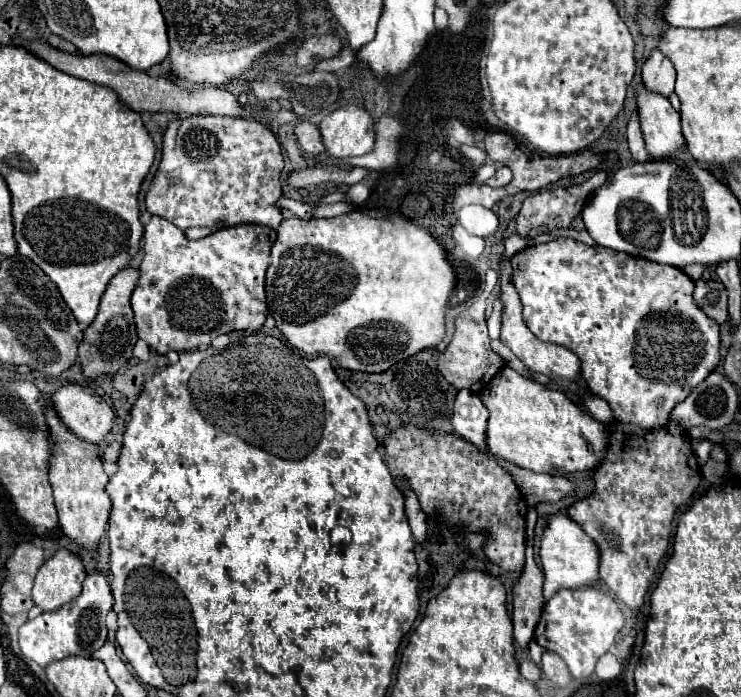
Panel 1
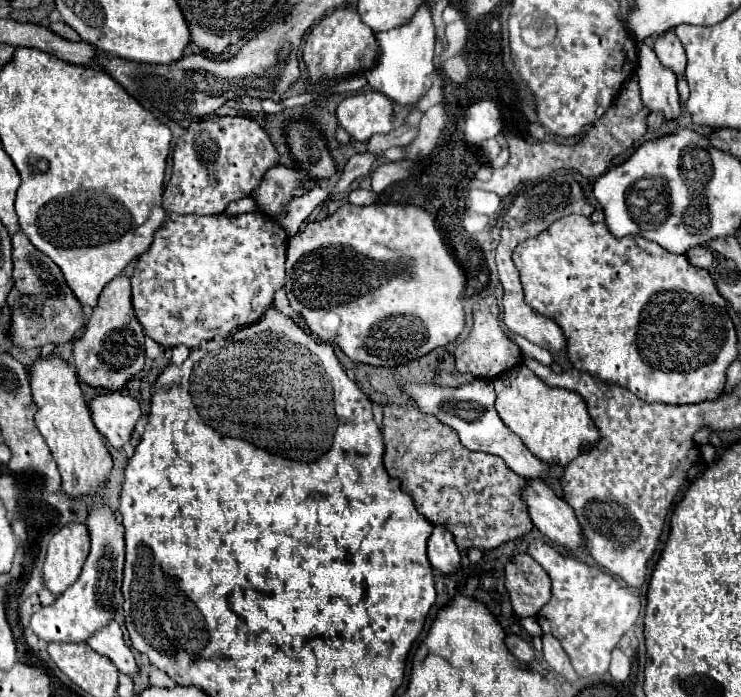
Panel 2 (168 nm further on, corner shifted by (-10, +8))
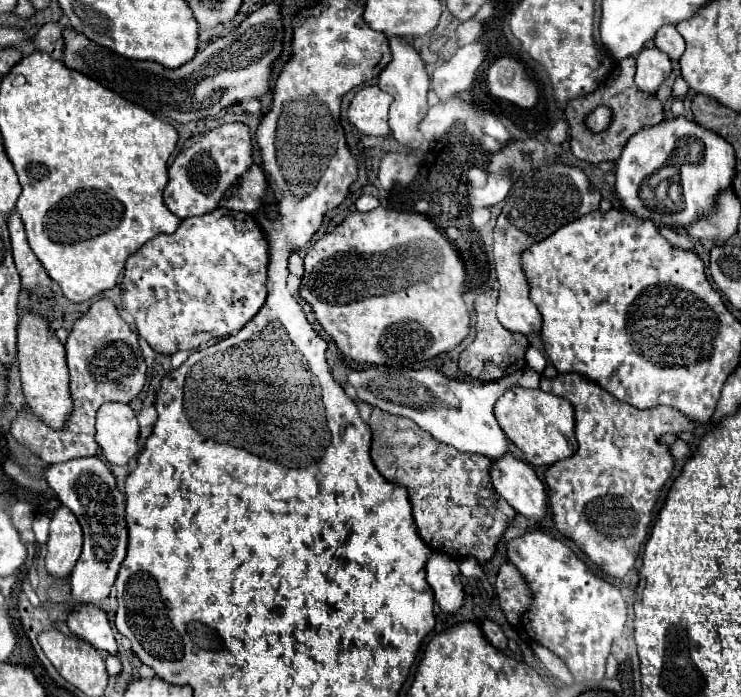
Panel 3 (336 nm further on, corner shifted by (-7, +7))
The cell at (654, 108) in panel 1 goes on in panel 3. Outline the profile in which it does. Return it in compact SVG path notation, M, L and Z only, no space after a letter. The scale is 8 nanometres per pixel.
M645 47L637 55L635 85L641 91L655 93L659 89L659 85L667 79L669 73L671 73L671 59L657 47Z

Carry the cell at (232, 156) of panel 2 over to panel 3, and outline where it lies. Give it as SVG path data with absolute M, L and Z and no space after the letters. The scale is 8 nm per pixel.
M229 123L187 139L169 167L169 183L165 187L167 209L179 219L205 215L217 209L223 191L227 191L251 163L251 137L243 123Z

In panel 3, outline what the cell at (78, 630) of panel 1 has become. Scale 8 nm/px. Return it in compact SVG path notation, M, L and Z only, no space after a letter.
M83 457L49 465L45 469L45 477L53 495L75 513L85 535L83 553L71 571L73 603L99 605L111 593L119 565L125 559L127 549L125 497L117 489L115 477L101 457Z

